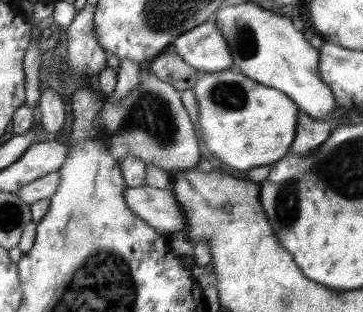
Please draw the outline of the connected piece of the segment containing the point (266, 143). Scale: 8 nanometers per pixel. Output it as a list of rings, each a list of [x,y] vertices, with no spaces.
[[[224,70],[222,73],[204,73],[192,88],[198,102],[198,121],[201,127],[204,152],[218,164],[220,161],[238,169],[249,171],[253,167],[268,165],[282,159],[295,139],[299,107],[284,92],[266,87],[246,75]]]

